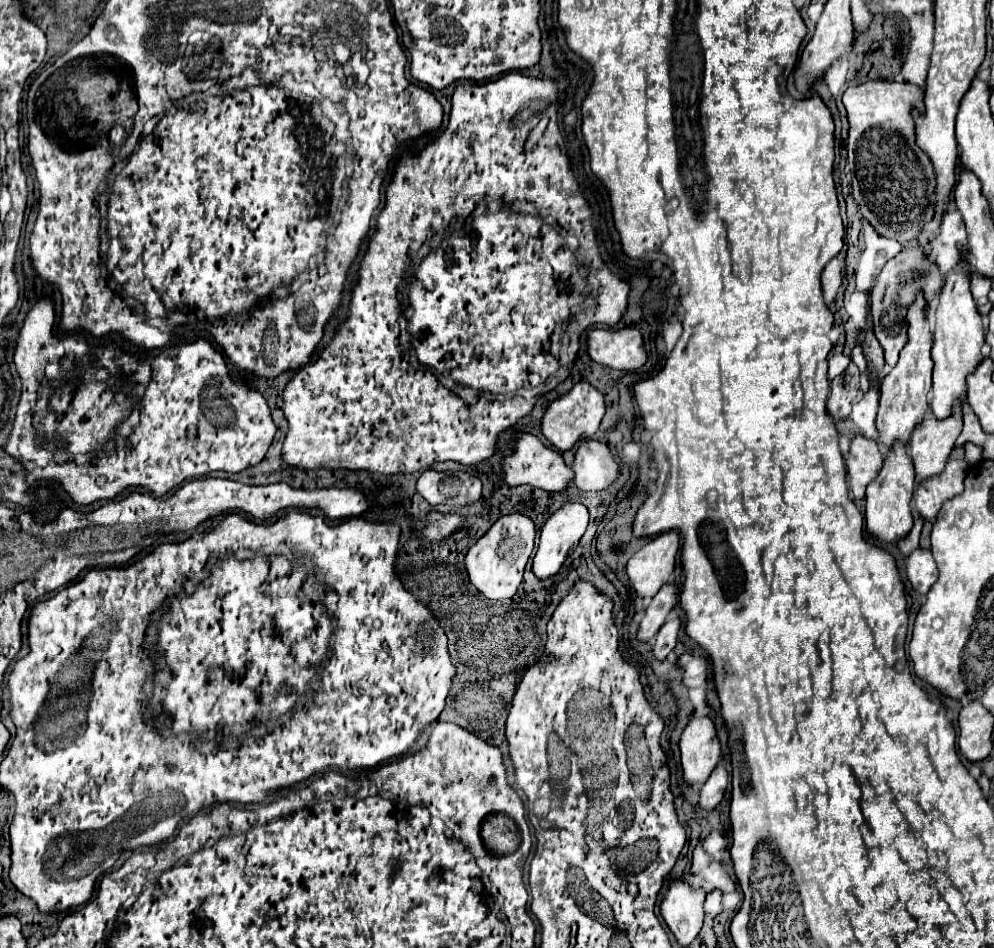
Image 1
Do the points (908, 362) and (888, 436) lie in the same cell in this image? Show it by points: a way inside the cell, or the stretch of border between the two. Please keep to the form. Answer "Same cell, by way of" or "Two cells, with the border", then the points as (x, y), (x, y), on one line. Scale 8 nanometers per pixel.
Same cell, by way of (901, 399)

